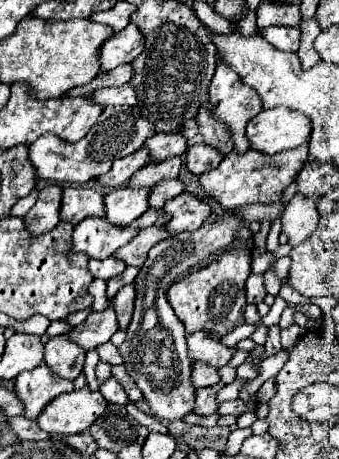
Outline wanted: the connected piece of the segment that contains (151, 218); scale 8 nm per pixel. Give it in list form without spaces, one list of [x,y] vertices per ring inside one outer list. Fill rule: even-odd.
[[[149,209],[149,211],[143,213],[137,221],[133,221],[129,227],[131,227],[131,229],[145,229],[145,227],[157,225],[157,223],[159,223],[159,217],[161,217],[161,213],[157,213],[155,209]]]

